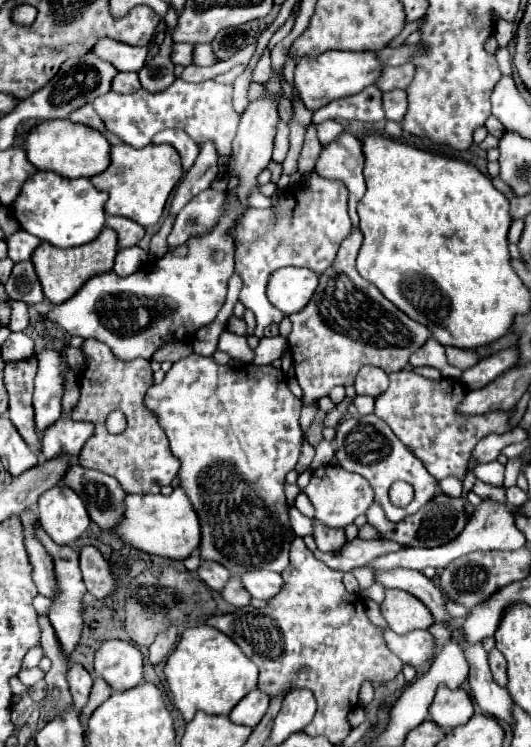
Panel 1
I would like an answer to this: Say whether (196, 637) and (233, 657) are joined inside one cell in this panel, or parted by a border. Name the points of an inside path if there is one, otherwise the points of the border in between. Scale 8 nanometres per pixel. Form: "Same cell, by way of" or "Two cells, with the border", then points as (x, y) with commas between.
Same cell, by way of (199, 652)

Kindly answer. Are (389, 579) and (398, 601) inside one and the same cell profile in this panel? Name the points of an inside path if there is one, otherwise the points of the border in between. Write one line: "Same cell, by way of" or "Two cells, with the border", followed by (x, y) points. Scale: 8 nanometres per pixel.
Two cells, with the border (387, 589), (399, 589), (400, 591), (409, 592), (410, 595), (416, 596), (431, 611), (431, 614), (433, 614), (434, 616), (435, 622)

